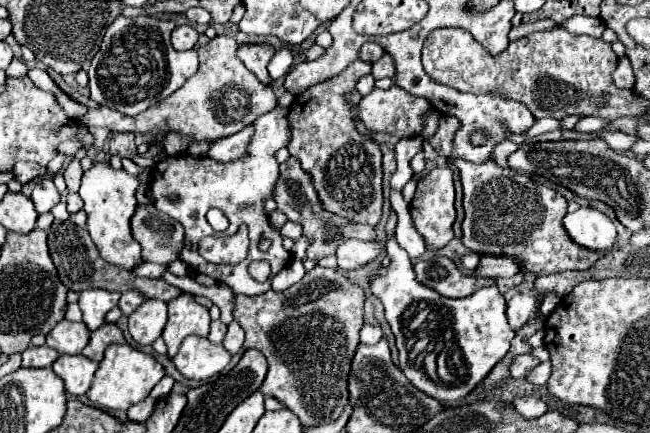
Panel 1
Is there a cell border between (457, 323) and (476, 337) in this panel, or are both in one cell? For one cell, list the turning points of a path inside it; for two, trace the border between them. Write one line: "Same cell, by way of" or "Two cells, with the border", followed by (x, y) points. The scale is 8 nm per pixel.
Same cell, by way of (472, 332)

